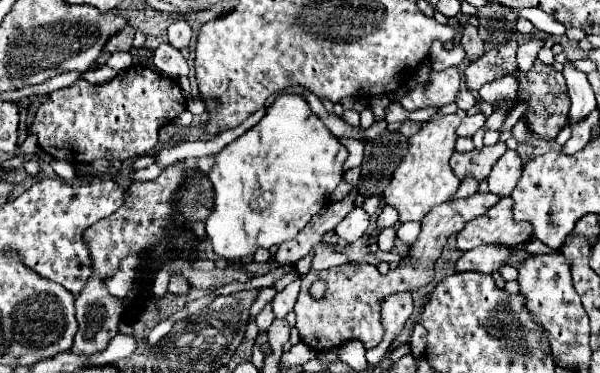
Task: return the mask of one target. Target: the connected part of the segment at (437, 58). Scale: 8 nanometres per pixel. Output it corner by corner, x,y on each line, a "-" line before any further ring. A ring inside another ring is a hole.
433,42
431,44
431,66
435,70
457,66
463,58
465,58
465,50
463,50
461,42
455,44
451,50
445,50
441,42

